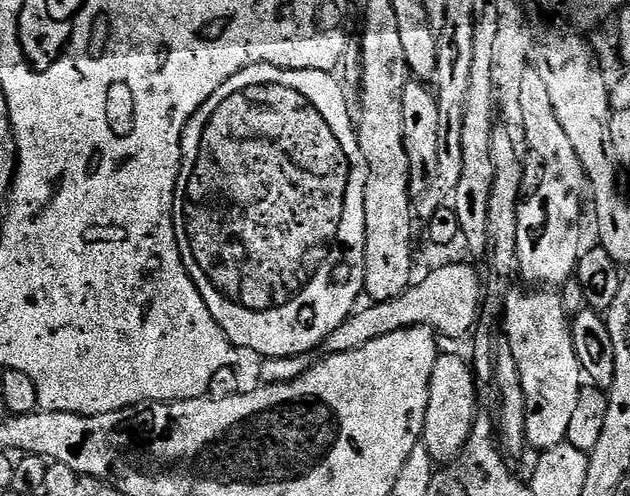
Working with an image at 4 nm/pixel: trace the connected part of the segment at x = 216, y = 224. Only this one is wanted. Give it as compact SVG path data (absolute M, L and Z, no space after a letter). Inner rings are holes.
M266 63L248 67L235 73L235 77L231 77L226 83L219 85L219 89L215 89L215 93L211 93L207 102L189 119L189 124L185 126L185 136L181 139L181 176L177 178L177 196L173 202L173 224L175 225L179 253L183 257L183 265L187 269L191 281L195 281L207 309L211 309L211 317L215 317L215 321L223 329L223 333L229 338L234 348L240 349L242 352L244 352L243 350L254 351L261 359L293 358L296 355L308 355L316 352L316 347L318 350L324 344L325 338L331 333L335 333L335 329L339 329L343 325L343 321L347 321L349 316L353 314L358 306L357 298L362 298L365 290L365 186L369 174L365 158L359 149L355 115L354 112L349 112L349 99L345 96L344 89L341 88L342 80L340 78L337 80L337 77L336 74L328 71L283 71Z

